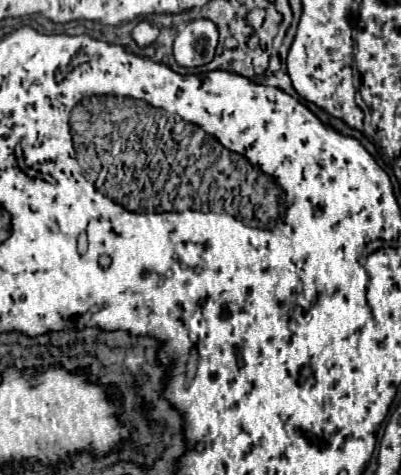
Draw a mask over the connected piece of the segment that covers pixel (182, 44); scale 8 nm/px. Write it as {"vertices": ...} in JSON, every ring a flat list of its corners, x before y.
{"vertices":[[191,19,177,31,173,55,183,67,205,65,213,59,217,47,217,25,209,19]]}

